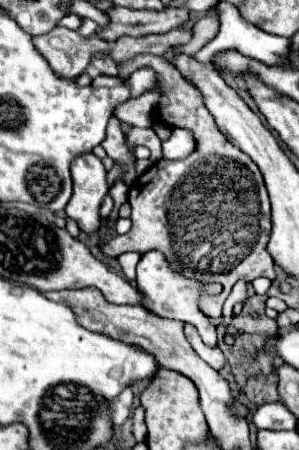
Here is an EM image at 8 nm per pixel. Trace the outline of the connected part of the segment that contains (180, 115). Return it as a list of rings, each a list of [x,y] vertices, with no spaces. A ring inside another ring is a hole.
[[[135,55],[133,59],[125,61],[121,65],[121,79],[127,81],[129,75],[137,69],[149,67],[155,71],[155,87],[153,91],[159,91],[161,97],[157,101],[157,116],[159,120],[172,128],[183,128],[195,135],[195,151],[181,159],[181,161],[169,161],[159,159],[147,173],[137,177],[137,181],[129,189],[129,205],[131,205],[131,221],[133,227],[127,235],[111,237],[101,251],[107,257],[119,257],[127,251],[135,251],[139,255],[145,255],[147,251],[161,251],[165,259],[169,259],[169,265],[175,271],[181,271],[189,279],[197,279],[199,283],[221,283],[223,291],[219,295],[201,295],[199,307],[207,317],[221,317],[221,307],[225,299],[229,297],[233,285],[237,281],[251,283],[257,277],[267,277],[271,281],[277,279],[275,275],[275,263],[267,251],[269,235],[271,235],[271,223],[269,229],[261,229],[261,219],[269,217],[269,195],[263,183],[263,177],[259,173],[259,167],[245,155],[239,147],[229,143],[225,135],[215,125],[213,115],[203,107],[203,99],[197,93],[195,87],[189,87],[189,83],[175,71],[171,63],[165,61],[165,57],[155,55]]]

